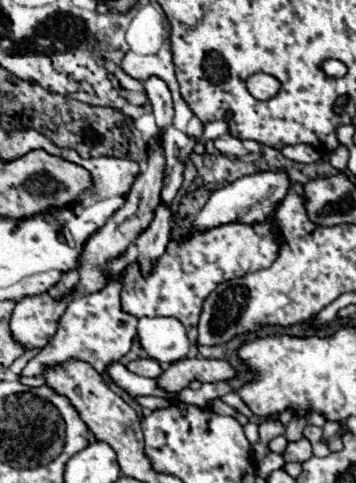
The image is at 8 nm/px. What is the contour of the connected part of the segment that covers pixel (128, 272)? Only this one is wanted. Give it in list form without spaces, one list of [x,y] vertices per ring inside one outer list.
[[[269,214],[263,222],[231,222],[209,230],[197,230],[191,218],[181,218],[179,224],[171,228],[171,240],[165,254],[159,256],[151,274],[145,276],[137,262],[129,262],[121,272],[107,272],[107,280],[121,282],[123,312],[135,318],[173,316],[187,328],[189,342],[197,344],[197,320],[201,314],[201,304],[209,292],[225,280],[269,268],[279,256],[279,246],[281,234],[273,214]]]

